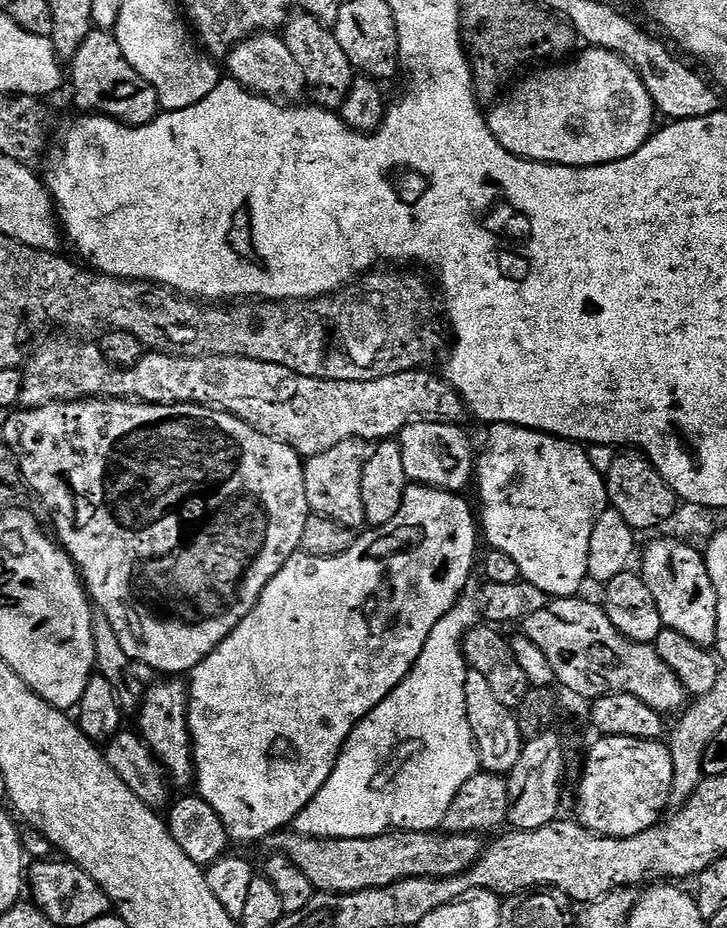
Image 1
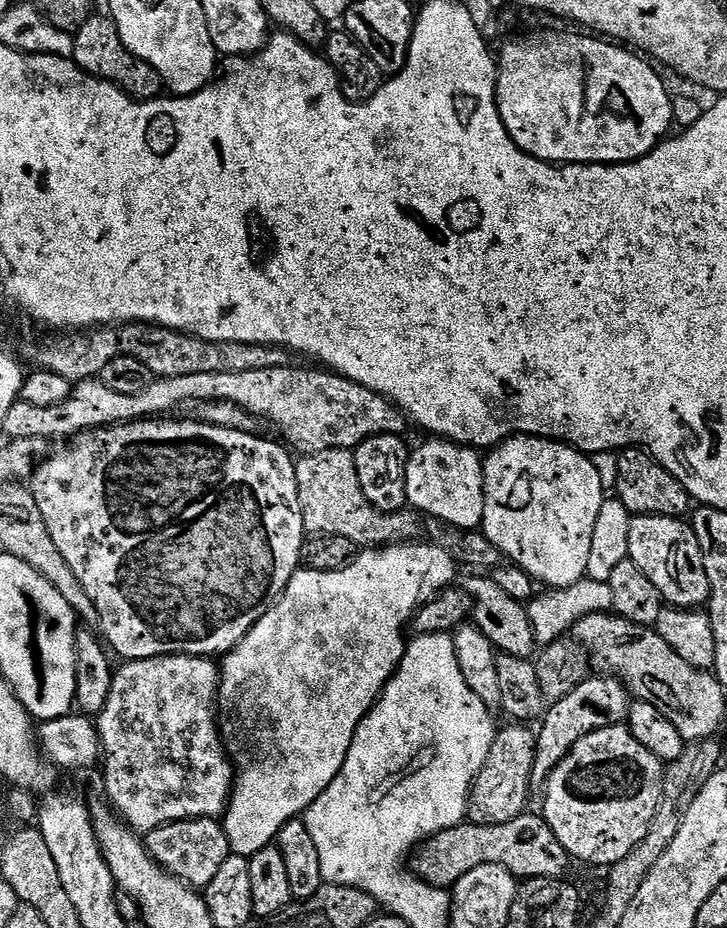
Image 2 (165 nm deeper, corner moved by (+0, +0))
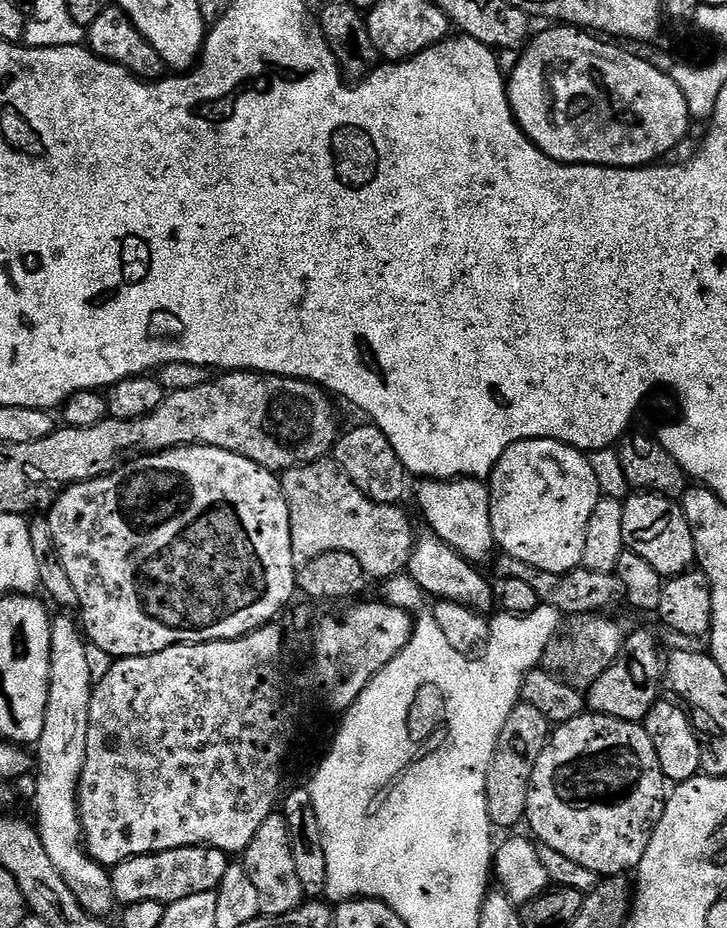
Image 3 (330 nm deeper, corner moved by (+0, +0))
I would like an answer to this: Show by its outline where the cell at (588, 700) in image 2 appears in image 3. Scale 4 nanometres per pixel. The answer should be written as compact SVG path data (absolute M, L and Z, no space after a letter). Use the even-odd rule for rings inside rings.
M629 631L624 637L624 645L616 661L605 670L602 678L598 678L587 688L587 707L591 711L600 712L604 716L613 716L619 720L643 721L661 695L665 667L655 634Z

